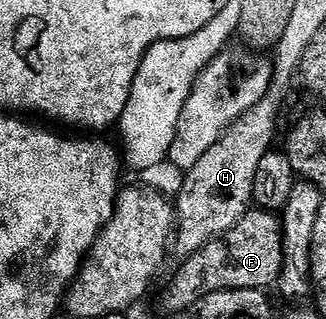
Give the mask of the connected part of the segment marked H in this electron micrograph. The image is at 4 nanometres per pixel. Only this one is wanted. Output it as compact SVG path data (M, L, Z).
M260 101L257 102L186 172L182 191L175 199L179 228L173 241L174 252L176 249L183 259L198 254L206 244L236 227L252 208L255 173L272 150L277 134L271 125L271 117L265 117L267 110Z

